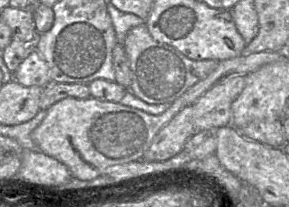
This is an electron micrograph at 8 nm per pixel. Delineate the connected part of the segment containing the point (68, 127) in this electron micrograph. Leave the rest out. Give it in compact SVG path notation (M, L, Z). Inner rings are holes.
M67 97L48 108L45 118L31 133L36 149L64 164L72 177L90 181L107 168L141 160L155 135L186 106L183 97L177 98L160 115L89 97Z

